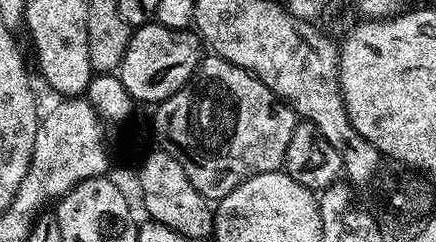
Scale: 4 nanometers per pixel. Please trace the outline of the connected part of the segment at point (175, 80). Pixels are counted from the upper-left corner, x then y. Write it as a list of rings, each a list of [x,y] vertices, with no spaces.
[[[155,21],[145,23],[143,27],[133,30],[126,45],[126,53],[118,68],[122,85],[126,85],[133,100],[159,104],[160,100],[168,99],[175,91],[186,86],[195,75],[202,62],[200,47],[202,40],[195,30],[175,31]]]

